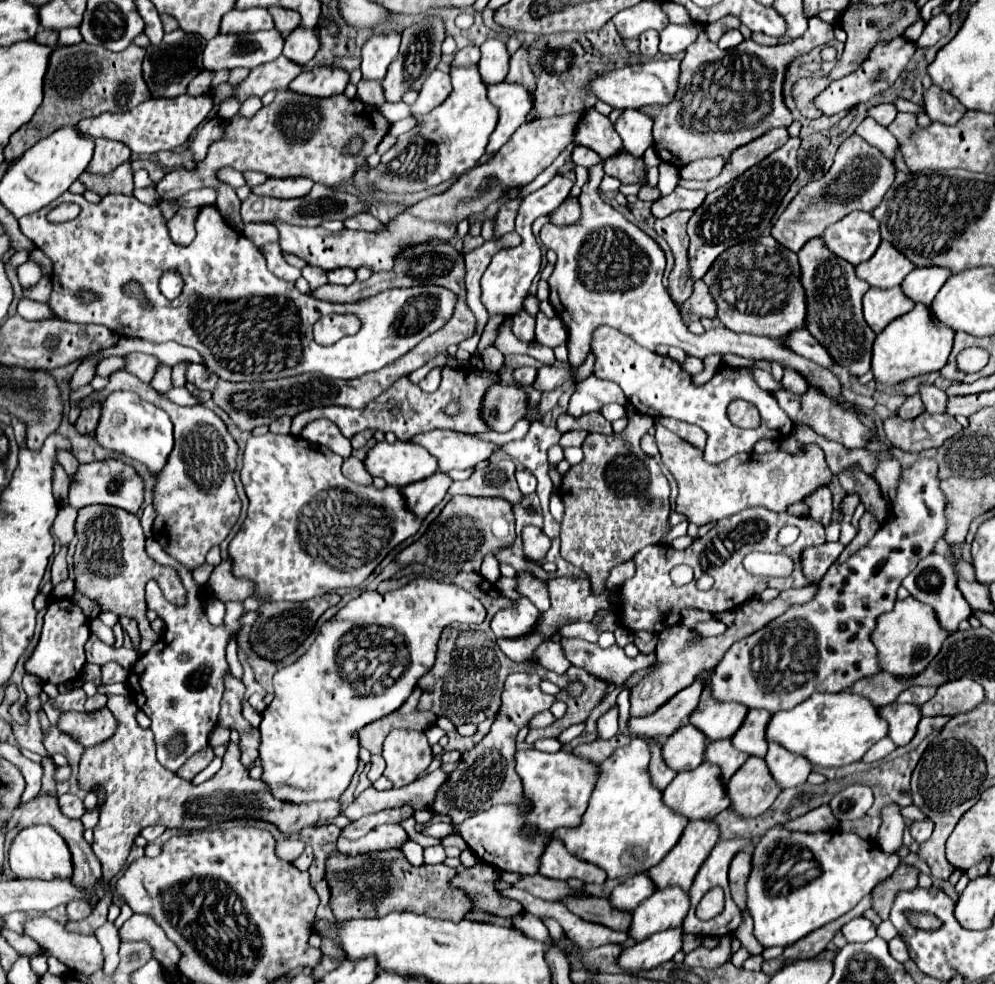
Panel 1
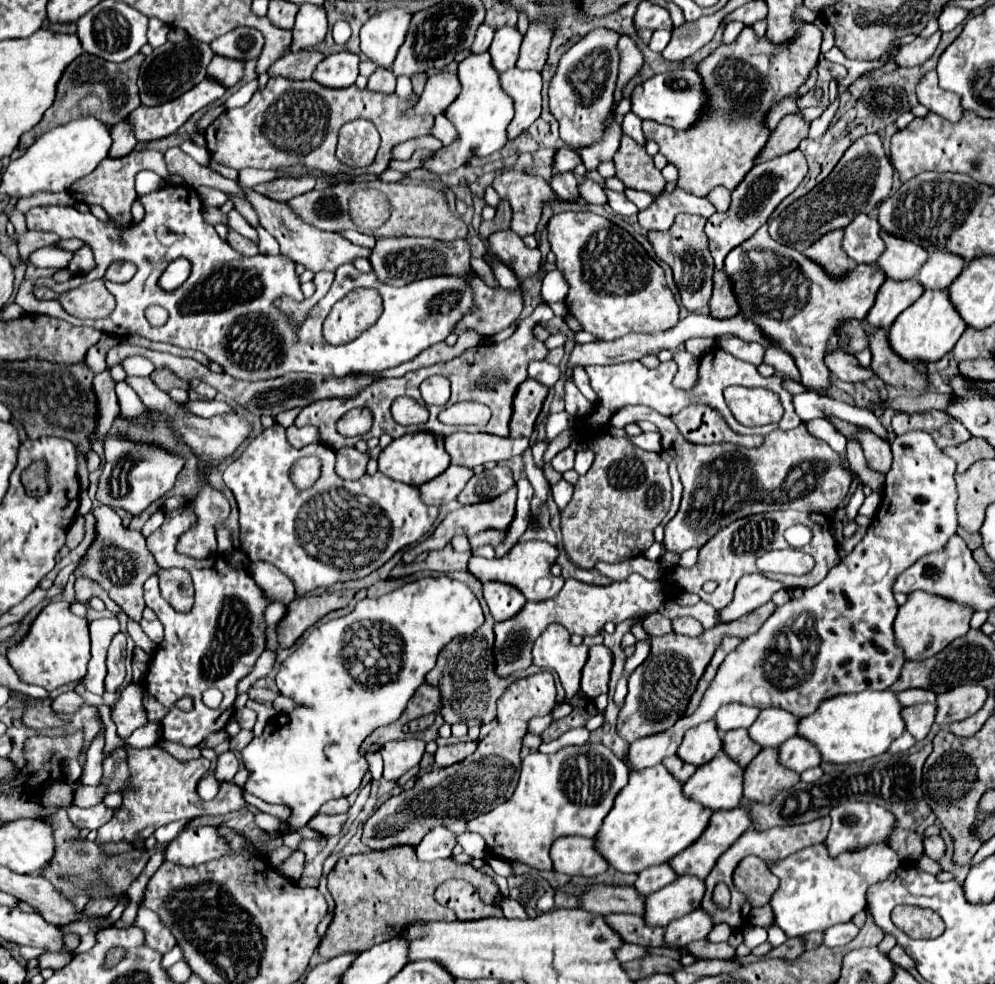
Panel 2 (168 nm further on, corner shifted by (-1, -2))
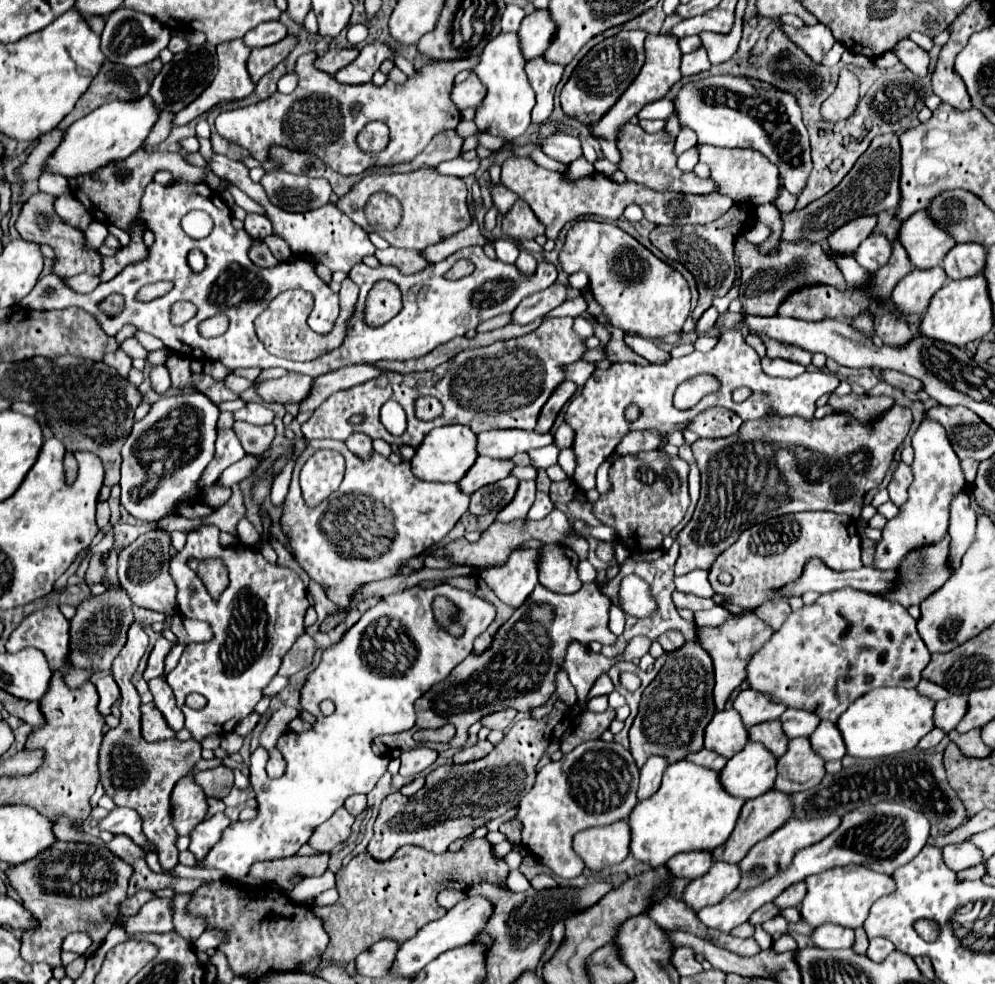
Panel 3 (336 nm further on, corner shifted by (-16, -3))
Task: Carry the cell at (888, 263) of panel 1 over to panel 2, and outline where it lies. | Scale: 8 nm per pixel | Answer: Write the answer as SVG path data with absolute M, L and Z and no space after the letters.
M881 231L881 239L885 241L887 249L877 263L885 271L885 275L891 279L897 279L897 281L913 279L929 257L929 253L923 247L911 241L899 239L895 235L889 235L885 231Z

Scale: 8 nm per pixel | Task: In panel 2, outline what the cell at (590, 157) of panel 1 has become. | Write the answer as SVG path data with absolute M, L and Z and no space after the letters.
M557 149L555 157L553 157L553 169L555 171L573 171L577 165L581 163L581 157L577 151L573 149Z

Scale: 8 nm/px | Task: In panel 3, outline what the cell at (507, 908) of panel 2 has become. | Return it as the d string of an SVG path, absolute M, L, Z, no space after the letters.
M512 870L506 878L506 886L512 890L512 892L524 892L526 888L530 888L530 882L518 872L518 870Z

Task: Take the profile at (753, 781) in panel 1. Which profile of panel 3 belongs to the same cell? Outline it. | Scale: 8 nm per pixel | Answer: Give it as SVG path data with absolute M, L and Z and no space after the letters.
M808 738L788 742L786 754L778 760L778 776L774 788L784 794L814 788L824 778L824 762L812 752Z

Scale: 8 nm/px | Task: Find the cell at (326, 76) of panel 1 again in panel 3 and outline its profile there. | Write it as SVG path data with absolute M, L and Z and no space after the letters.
M380 42L366 44L360 50L358 58L348 66L344 66L342 70L338 70L334 78L342 84L366 84L372 80L372 74L380 68L380 64L386 58L392 58L392 50L386 44L380 44Z

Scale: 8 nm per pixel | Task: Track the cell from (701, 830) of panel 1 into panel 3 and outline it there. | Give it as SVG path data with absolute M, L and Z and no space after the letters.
M768 790L766 794L754 798L754 800L746 800L744 806L742 806L742 812L740 812L740 818L736 822L736 828L734 832L730 834L730 838L720 846L720 848L714 848L712 850L712 860L714 862L732 862L732 864L738 864L746 854L748 850L768 838L774 830L778 830L788 818L792 816L792 804L790 804L790 796L788 794L782 794L778 790Z

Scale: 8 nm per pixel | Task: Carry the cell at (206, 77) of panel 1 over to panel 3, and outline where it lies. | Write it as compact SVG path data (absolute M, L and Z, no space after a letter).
M286 36L284 40L280 40L280 44L272 44L268 48L256 48L250 52L250 58L246 62L246 68L248 68L248 74L252 78L252 82L260 80L266 72L270 72L276 64L280 64L288 52L294 48L296 40Z

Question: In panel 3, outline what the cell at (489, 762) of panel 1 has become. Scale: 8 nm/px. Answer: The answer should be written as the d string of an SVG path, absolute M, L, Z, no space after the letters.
M556 700L554 710L542 720L526 718L516 722L486 758L432 770L426 776L426 784L414 796L402 796L400 792L386 796L374 822L374 838L368 844L370 856L376 860L388 860L400 846L406 844L426 846L426 850L432 854L444 854L454 840L468 836L478 826L484 826L516 808L524 794L532 790L536 764L550 746L554 726L566 714L568 706L562 700Z

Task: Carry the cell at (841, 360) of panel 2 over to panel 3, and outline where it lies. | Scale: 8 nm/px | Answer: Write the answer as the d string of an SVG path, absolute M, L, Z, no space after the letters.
M882 370L882 380L884 380L886 384L890 384L890 386L894 386L894 388L898 388L898 390L910 392L910 394L922 390L920 380L910 378L910 376L906 376L906 374L902 374L902 372L896 372L896 370Z

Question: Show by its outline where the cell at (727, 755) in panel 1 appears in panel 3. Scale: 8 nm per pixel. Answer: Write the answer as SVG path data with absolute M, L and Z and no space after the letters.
M780 720L752 726L748 730L748 738L752 742L764 744L774 754L774 758L780 758L786 752L786 746L788 746L788 738L784 736L784 732L780 732Z

